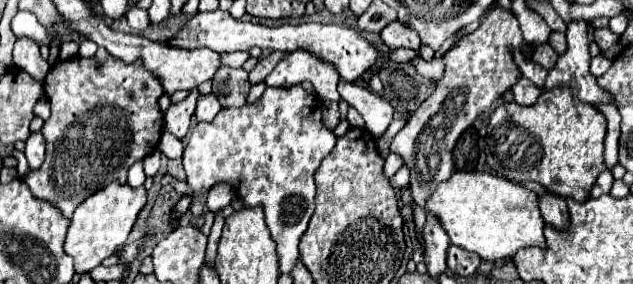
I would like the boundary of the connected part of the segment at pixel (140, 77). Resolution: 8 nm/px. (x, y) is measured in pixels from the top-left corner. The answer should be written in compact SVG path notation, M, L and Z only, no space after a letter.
M103 47L91 59L73 57L57 63L43 81L45 97L51 103L51 117L41 129L47 143L45 161L23 181L37 199L55 205L69 219L103 185L111 181L125 185L127 169L155 151L163 133L163 111L159 107L163 87L141 61L123 63Z

